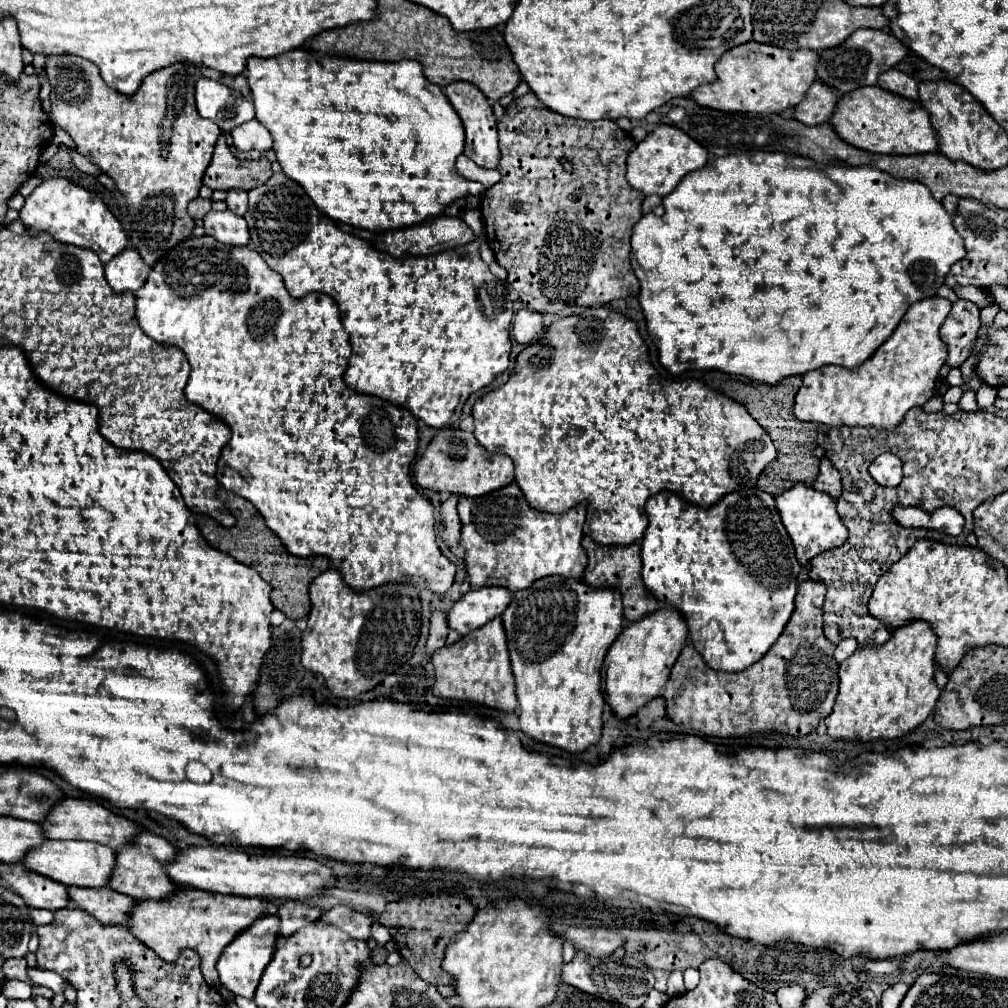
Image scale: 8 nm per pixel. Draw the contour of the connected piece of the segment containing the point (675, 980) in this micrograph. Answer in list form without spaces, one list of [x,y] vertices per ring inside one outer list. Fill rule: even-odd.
[[[679,971],[671,973],[665,993],[667,993],[669,997],[679,997],[679,995],[683,995],[685,991],[687,991],[687,989],[685,989],[685,985],[683,985],[683,973],[679,973]]]

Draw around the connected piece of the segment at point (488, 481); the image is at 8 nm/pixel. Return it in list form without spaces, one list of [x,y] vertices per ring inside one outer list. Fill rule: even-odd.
[[[429,447],[421,455],[421,459],[415,463],[417,485],[427,487],[427,489],[435,489],[435,491],[449,491],[449,493],[457,493],[457,495],[467,495],[467,497],[477,497],[477,495],[485,495],[489,491],[501,489],[501,487],[509,485],[513,481],[513,477],[515,477],[515,473],[513,473],[511,459],[507,455],[497,455],[497,453],[479,455],[479,459],[475,459],[475,455],[451,459],[449,455],[443,455],[443,451]],[[429,481],[445,481],[445,483],[441,483],[439,487],[429,487]]]

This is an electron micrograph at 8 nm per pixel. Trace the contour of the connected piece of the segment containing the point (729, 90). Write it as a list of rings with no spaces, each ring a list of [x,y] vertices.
[[[749,41],[745,45],[725,51],[717,61],[717,81],[699,85],[691,99],[699,101],[703,107],[717,111],[741,111],[741,113],[781,113],[787,107],[795,107],[807,95],[811,83],[817,81],[815,65],[819,65],[819,55],[809,49],[781,49],[775,45],[763,45]]]

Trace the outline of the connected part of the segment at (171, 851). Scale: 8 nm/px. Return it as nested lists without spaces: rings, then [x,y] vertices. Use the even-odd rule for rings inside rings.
[[[143,831],[141,835],[135,837],[131,847],[125,847],[121,851],[117,851],[117,865],[113,871],[113,877],[109,881],[109,887],[117,893],[129,895],[135,901],[159,901],[165,899],[167,895],[171,895],[171,891],[179,891],[181,887],[171,883],[171,879],[165,873],[167,863],[171,863],[171,859],[175,859],[177,855],[177,847],[171,845],[165,837],[153,835],[149,831]]]

